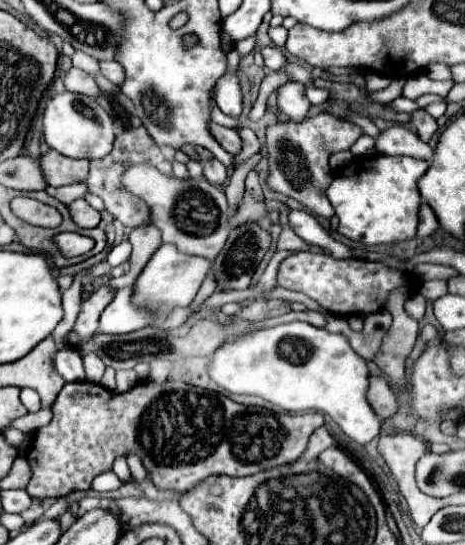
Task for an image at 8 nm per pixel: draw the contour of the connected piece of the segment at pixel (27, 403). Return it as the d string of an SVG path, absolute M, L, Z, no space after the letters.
M23 388L23 390L21 390L21 402L23 402L23 406L25 406L29 412L37 412L37 410L41 408L39 396L37 396L37 392L35 392L33 388Z

